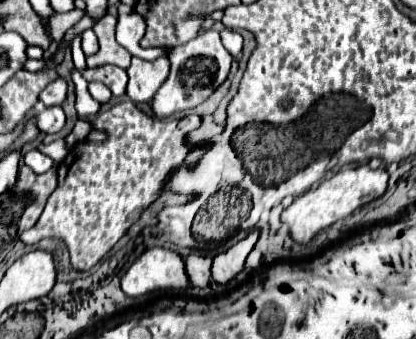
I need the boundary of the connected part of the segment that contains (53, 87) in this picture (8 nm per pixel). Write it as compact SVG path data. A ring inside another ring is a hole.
M57 78L53 80L45 92L41 92L41 102L45 102L45 106L55 106L55 104L63 104L67 98L67 80L65 78Z

